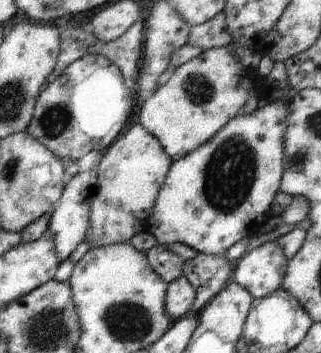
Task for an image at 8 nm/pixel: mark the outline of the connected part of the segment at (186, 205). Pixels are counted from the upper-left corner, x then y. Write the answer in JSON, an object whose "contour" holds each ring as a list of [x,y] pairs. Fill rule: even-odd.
{"contour":[[[279,95],[278,98],[265,105],[263,107],[257,107],[252,113],[235,115],[229,122],[226,122],[221,130],[218,130],[209,141],[204,142],[199,145],[195,150],[188,152],[182,157],[174,159],[171,163],[170,169],[168,170],[165,182],[160,188],[157,195],[157,200],[155,201],[155,206],[152,208],[150,217],[146,220],[144,224],[144,230],[147,230],[162,245],[172,242],[181,242],[181,244],[187,244],[191,246],[193,250],[199,253],[205,253],[206,255],[222,255],[226,250],[229,250],[235,242],[243,240],[243,238],[252,237],[260,231],[261,226],[267,222],[270,218],[269,212],[272,205],[275,204],[275,200],[280,196],[280,182],[283,174],[283,137],[284,130],[286,127],[286,116],[288,113],[287,105],[292,99],[292,95]]]}

